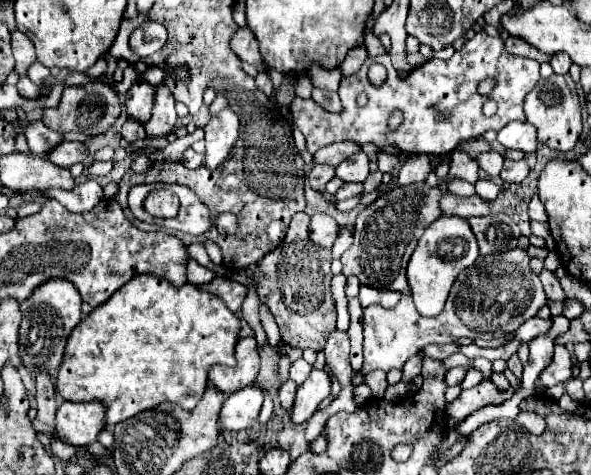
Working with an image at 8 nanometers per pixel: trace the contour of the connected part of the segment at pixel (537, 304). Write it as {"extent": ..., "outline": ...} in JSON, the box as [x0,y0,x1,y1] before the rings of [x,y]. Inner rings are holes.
{"extent":[363,247,547,373],"outline":[[[515,247],[505,253],[493,253],[493,259],[477,259],[475,265],[465,269],[445,303],[439,317],[429,319],[417,313],[411,293],[405,291],[401,301],[393,309],[371,305],[365,309],[365,339],[363,339],[363,369],[369,373],[375,369],[403,369],[405,361],[431,343],[453,343],[461,337],[471,339],[495,339],[509,331],[519,329],[527,319],[535,317],[537,311],[547,303],[543,285],[529,267],[529,255],[525,249]]]}

